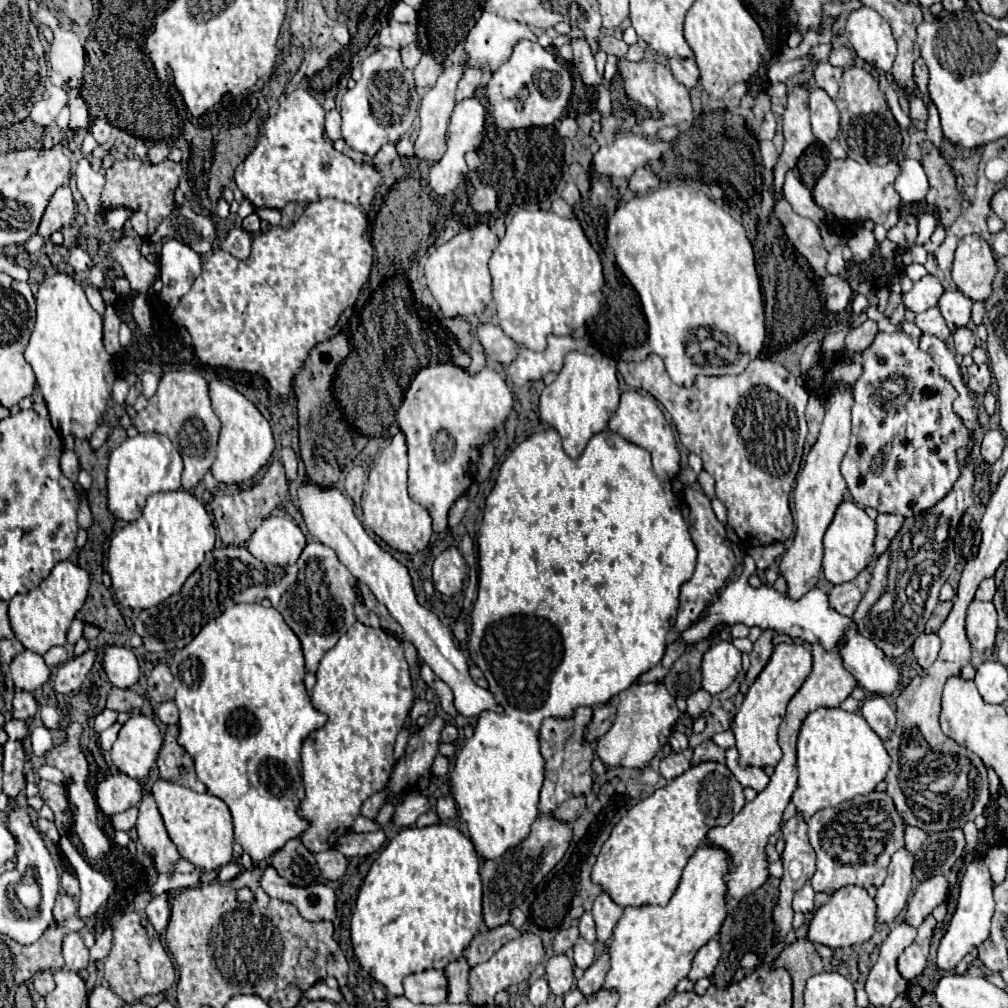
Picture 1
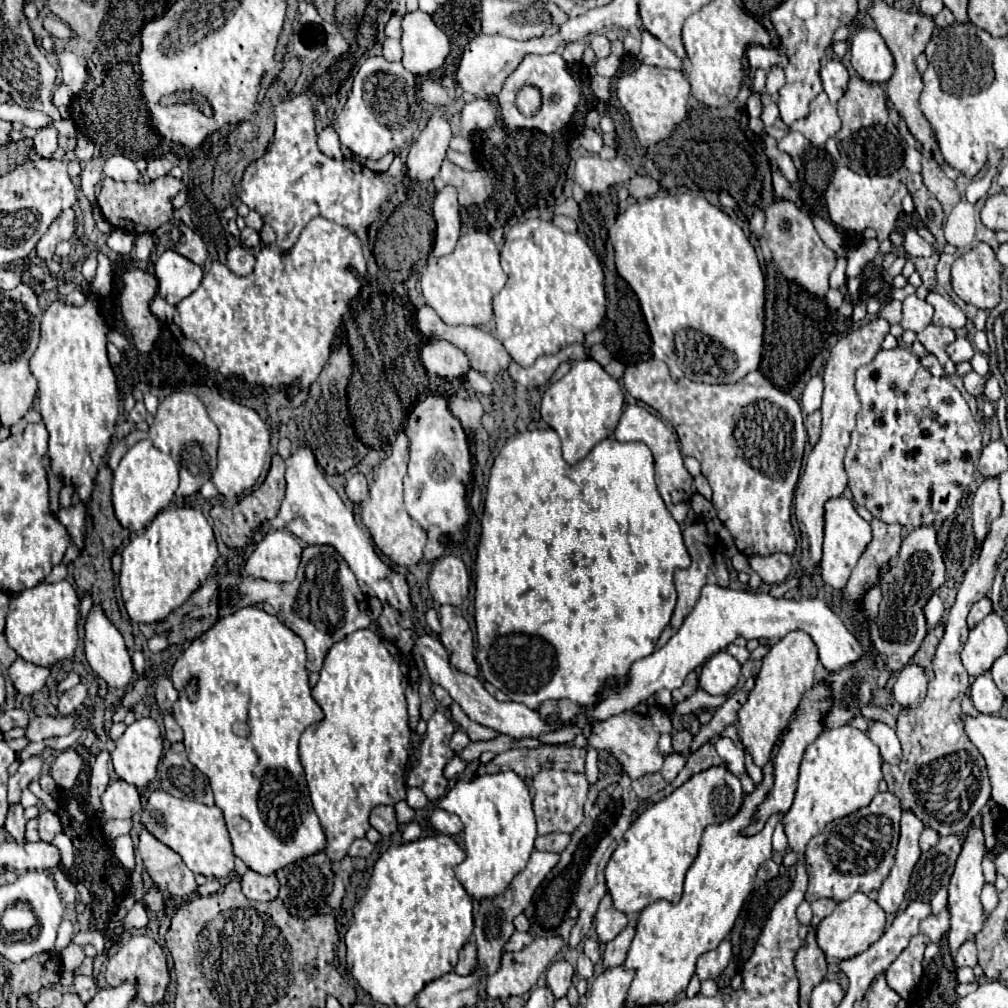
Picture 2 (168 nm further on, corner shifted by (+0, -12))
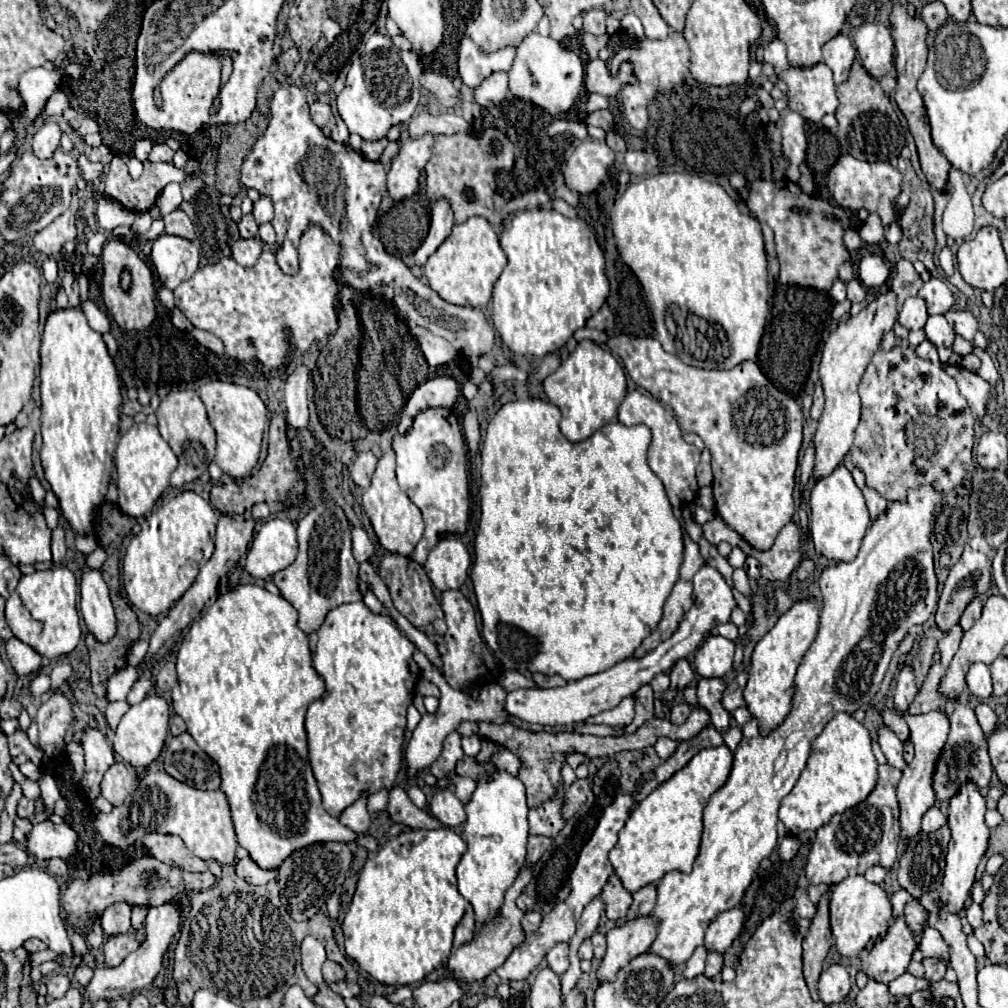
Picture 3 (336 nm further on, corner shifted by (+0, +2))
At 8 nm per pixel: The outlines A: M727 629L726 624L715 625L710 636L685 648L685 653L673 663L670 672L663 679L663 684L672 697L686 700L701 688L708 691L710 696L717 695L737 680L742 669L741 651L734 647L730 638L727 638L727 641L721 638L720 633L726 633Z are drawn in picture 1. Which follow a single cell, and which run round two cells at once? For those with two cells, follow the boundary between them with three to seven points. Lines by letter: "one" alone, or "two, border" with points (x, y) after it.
A: two, border (720, 638), (703, 655), (700, 666), (702, 687)

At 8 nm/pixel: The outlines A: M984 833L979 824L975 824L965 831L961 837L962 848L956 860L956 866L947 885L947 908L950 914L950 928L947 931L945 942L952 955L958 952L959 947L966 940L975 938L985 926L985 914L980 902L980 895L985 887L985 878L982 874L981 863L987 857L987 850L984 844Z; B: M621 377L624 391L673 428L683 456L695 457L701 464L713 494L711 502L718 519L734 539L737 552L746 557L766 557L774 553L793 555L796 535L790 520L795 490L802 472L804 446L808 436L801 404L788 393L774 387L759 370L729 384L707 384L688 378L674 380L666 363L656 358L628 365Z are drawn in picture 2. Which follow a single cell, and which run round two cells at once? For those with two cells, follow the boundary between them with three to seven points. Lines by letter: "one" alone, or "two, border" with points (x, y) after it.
A: one
B: one

